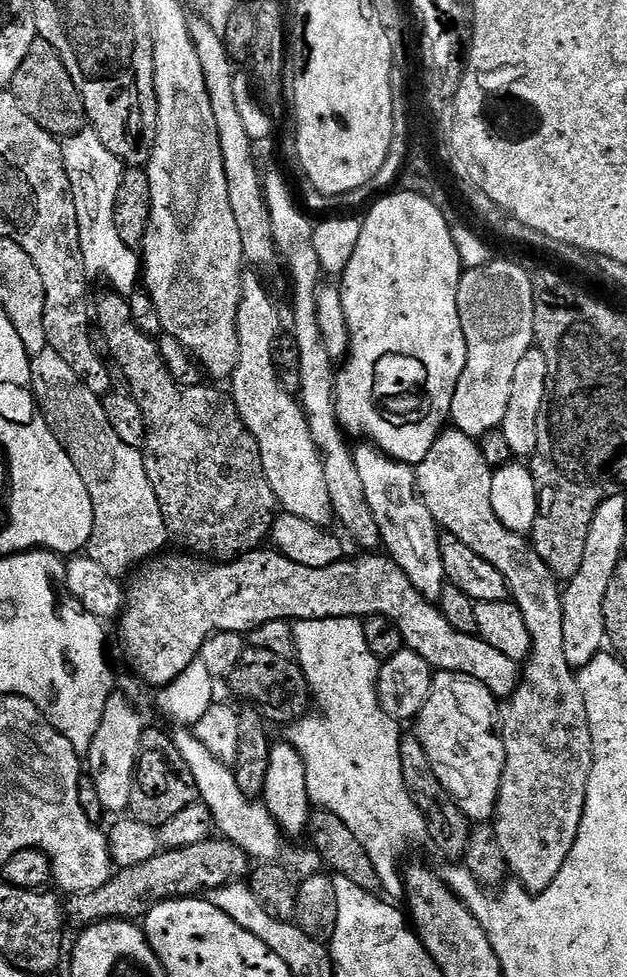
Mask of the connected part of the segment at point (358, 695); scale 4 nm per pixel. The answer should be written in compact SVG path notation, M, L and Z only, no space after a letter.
M347 616L329 620L298 620L291 627L295 659L308 679L315 707L316 704L320 707L320 712L313 711L286 728L287 743L296 747L306 766L311 803L320 804L316 806L333 812L346 822L346 826L350 826L354 838L364 843L366 854L370 854L370 860L374 862L381 889L392 896L403 897L406 880L396 869L396 855L400 848L410 847L412 840L425 839L426 825L419 804L404 784L400 753L401 721L390 718L390 714L382 710L378 698L376 683L380 677L381 661L376 659L370 646L366 646L364 626L359 619Z

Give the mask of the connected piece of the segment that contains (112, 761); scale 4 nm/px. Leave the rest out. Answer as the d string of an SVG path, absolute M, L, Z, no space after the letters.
M114 692L107 700L102 722L94 736L91 749L86 757L86 766L97 791L96 796L102 807L116 816L125 813L132 802L133 778L136 763L144 746L144 722L131 702L120 692Z

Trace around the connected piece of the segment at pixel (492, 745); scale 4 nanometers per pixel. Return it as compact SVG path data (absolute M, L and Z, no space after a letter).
M437 671L432 678L430 694L414 724L414 735L426 750L431 768L459 808L474 822L486 822L495 815L496 799L500 797L500 780L504 777L504 759L508 757L505 741L497 733L497 737L492 733L491 716L495 712L497 715L498 698L481 680L461 672Z

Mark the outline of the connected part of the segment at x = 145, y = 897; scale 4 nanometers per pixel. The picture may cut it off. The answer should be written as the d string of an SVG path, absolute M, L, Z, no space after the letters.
M211 838L190 846L160 850L141 865L119 869L106 882L106 886L75 893L71 897L72 916L80 926L102 920L136 922L147 916L150 909L163 900L196 898L224 884L243 881L249 872L250 857L237 844L223 838Z

